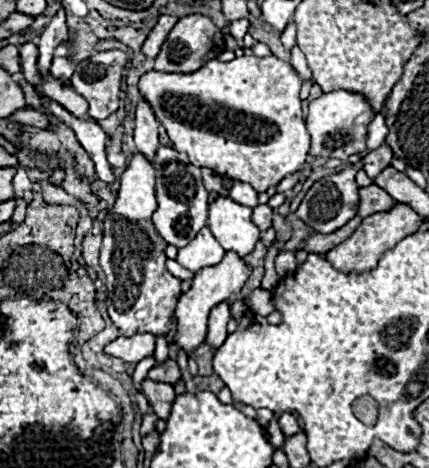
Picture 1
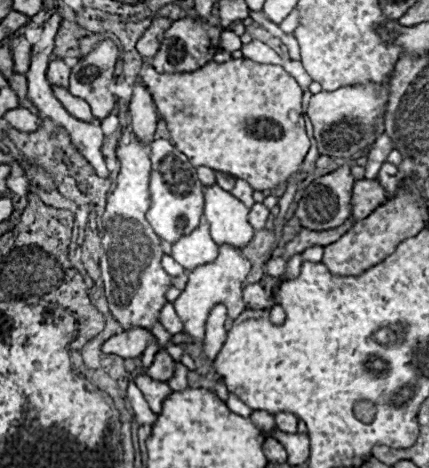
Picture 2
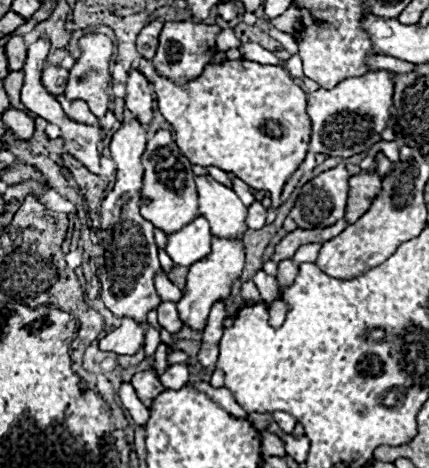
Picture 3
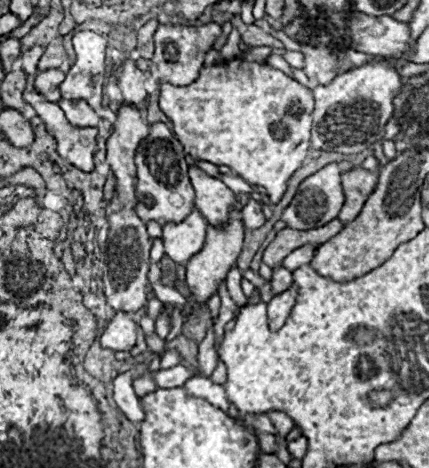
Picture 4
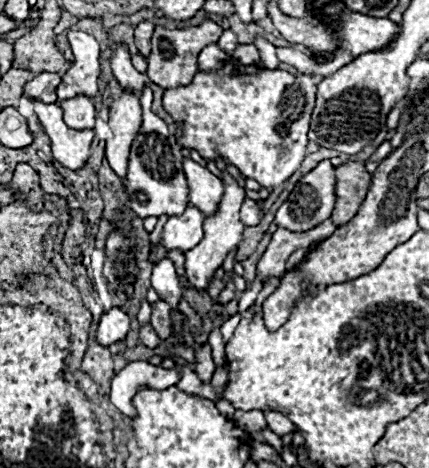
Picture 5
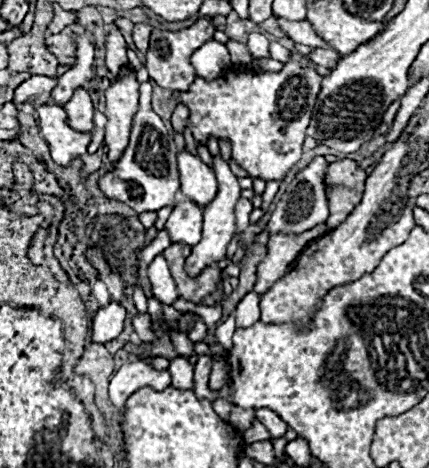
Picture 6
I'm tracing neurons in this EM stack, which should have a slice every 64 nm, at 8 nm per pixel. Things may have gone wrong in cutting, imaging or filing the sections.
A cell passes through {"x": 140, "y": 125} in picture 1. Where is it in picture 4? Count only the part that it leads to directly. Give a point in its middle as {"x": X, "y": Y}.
{"x": 132, "y": 79}

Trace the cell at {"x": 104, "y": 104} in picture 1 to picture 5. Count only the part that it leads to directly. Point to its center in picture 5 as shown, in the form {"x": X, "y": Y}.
{"x": 84, "y": 78}

